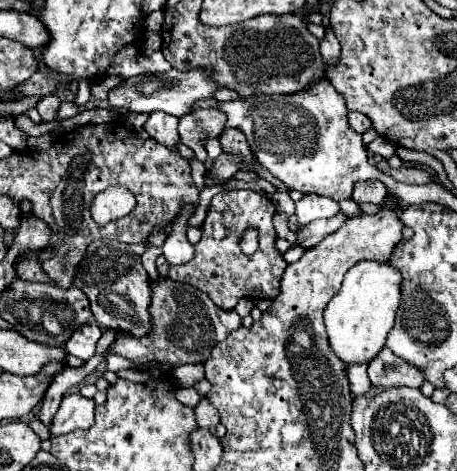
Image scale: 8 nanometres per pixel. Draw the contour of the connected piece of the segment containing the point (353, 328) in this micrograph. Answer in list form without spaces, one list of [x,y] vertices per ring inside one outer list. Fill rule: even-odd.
[[[358,262],[346,274],[340,292],[328,302],[324,310],[330,348],[346,366],[368,364],[382,350],[400,304],[400,282],[400,272],[388,262]]]

